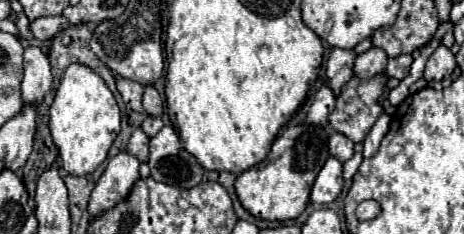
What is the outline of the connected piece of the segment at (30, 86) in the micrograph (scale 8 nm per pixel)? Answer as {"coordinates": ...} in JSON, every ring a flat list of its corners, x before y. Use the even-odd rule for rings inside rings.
{"coordinates":[[27,47,23,53,23,69,25,69,25,77,21,83,23,101,39,103,53,83,47,55,39,47]]}

